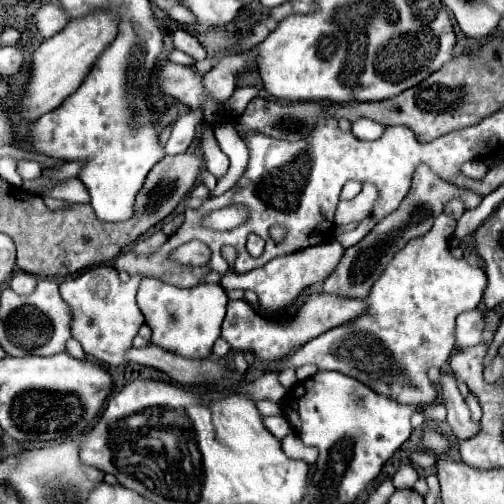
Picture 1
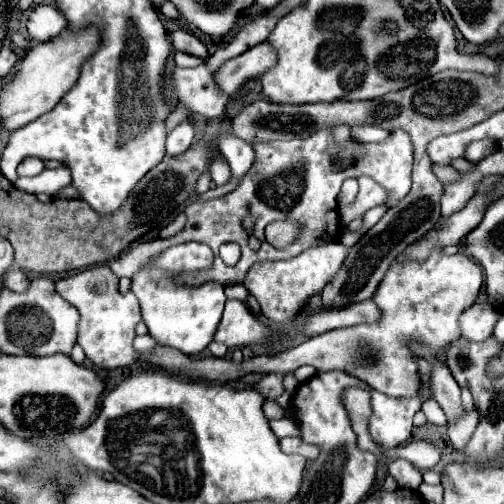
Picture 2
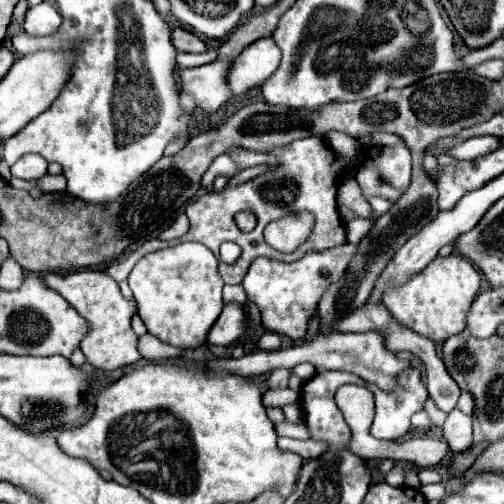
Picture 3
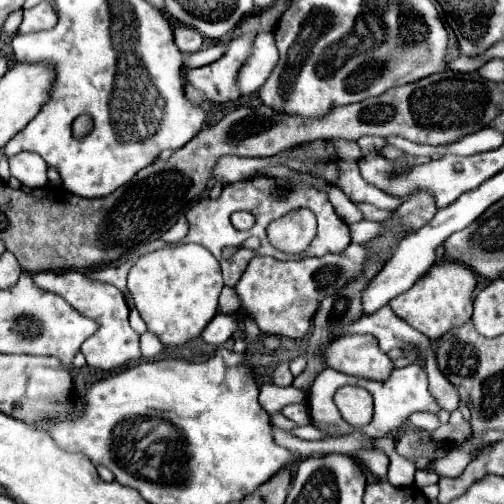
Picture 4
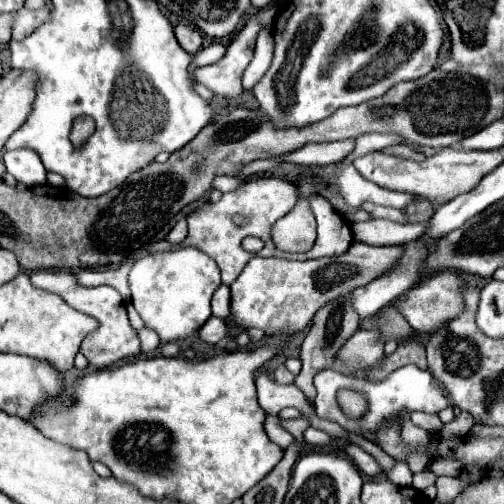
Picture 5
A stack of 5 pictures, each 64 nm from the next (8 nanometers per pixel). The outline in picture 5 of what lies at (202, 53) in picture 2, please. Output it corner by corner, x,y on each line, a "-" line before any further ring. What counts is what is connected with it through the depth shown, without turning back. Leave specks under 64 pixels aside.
178,24
178,26
174,28
174,32
176,32
176,40
178,40
178,44
180,44
186,52
196,54
196,52
200,50
200,46
202,46
202,34
200,34
194,26

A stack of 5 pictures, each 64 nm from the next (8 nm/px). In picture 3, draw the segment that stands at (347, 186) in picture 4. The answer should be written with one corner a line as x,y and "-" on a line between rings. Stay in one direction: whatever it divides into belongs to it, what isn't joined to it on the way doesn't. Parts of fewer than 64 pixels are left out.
370,198
370,206
372,206
372,214
374,214
374,218
372,218
372,220
376,220
378,216
382,216
384,212
388,212
388,210
390,210
392,202
382,200
382,198

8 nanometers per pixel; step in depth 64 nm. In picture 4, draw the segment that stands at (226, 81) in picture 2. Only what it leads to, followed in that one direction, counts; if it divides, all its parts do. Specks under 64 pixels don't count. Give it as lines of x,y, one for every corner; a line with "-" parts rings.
260,32
254,38
252,52
244,62
244,68
240,68
237,77
240,93
249,95
256,92
272,74
276,60
278,60
278,50
274,44
274,36
270,32

